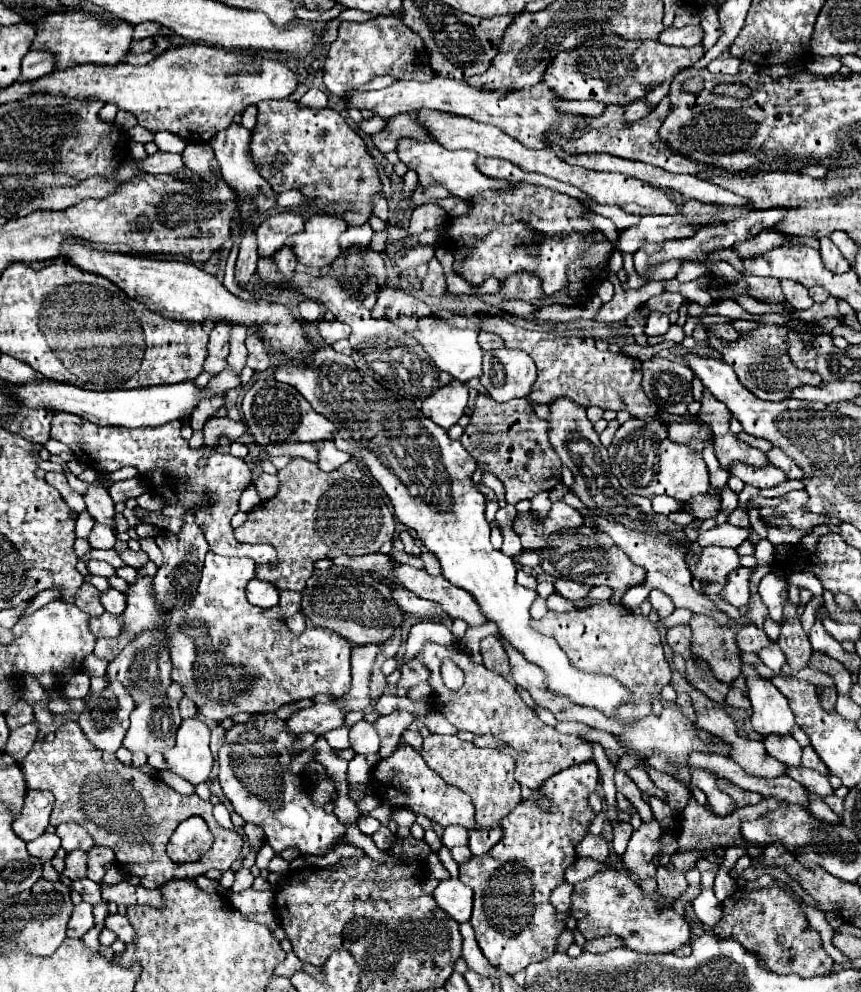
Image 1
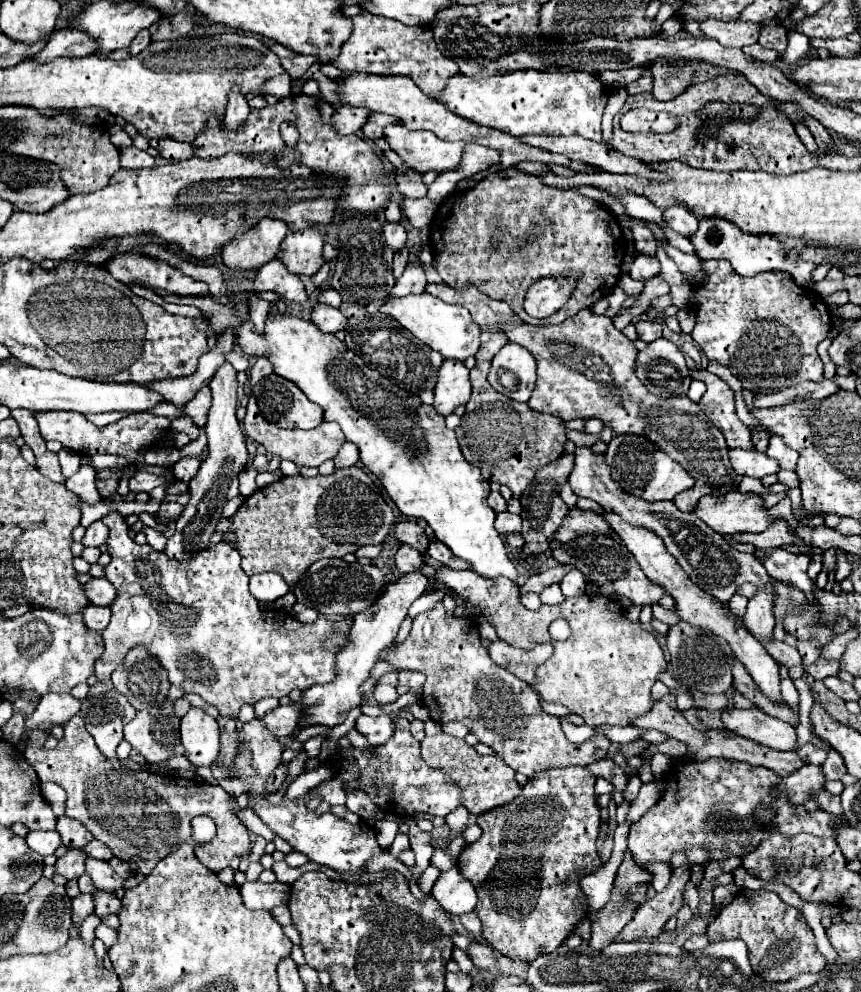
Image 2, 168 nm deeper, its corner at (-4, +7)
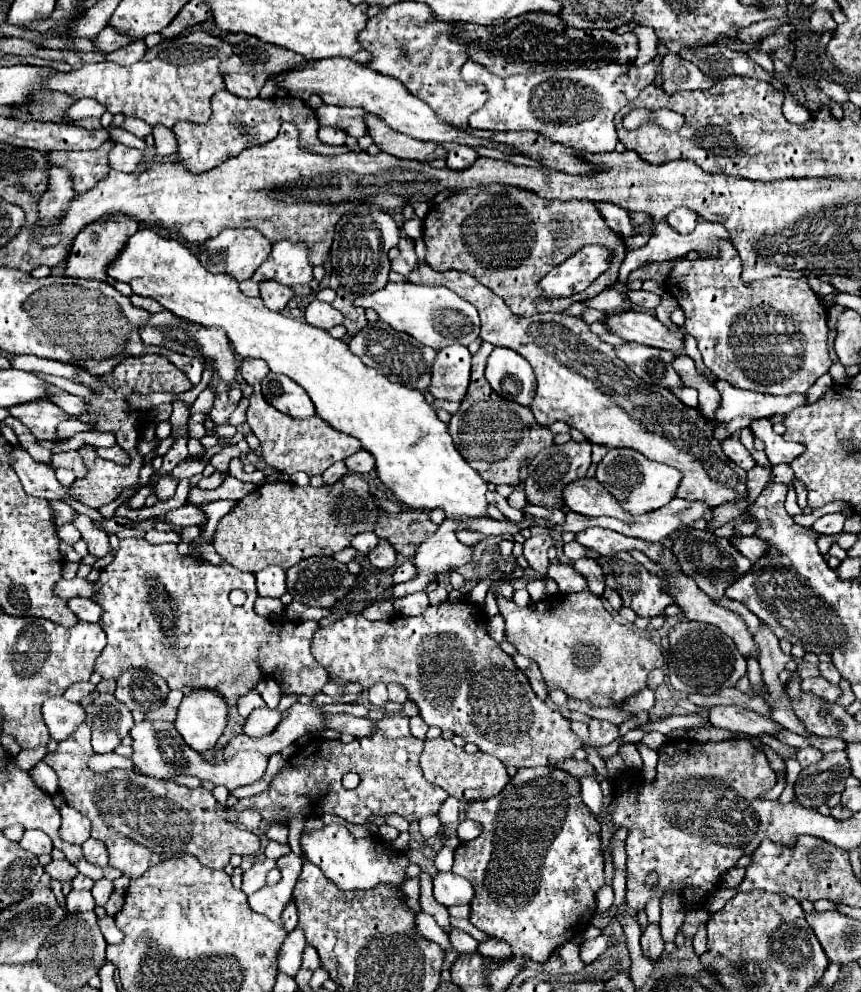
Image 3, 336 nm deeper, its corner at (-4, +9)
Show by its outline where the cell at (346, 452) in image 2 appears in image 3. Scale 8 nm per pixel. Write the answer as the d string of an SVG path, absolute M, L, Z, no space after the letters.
M358 449L352 457L346 457L344 463L352 473L370 473L374 469L374 457L364 449Z

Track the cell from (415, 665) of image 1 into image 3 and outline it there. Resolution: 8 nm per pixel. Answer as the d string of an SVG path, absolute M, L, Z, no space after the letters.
M388 683L388 695L390 695L390 701L396 701L396 703L404 703L408 699L408 691L404 689L404 685L396 685L396 683Z

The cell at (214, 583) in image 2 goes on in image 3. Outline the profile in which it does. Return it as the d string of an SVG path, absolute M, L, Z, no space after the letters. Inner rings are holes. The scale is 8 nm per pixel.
M120 539L112 563L100 571L96 583L98 595L94 601L104 611L100 627L108 637L108 645L96 659L94 671L102 679L118 679L128 667L150 669L164 677L170 689L180 689L184 695L198 689L216 691L224 697L228 707L234 707L238 697L254 691L260 681L272 677L282 679L282 695L318 695L328 683L328 671L324 671L310 653L310 639L320 627L318 621L274 621L260 617L252 605L254 587L252 573L244 573L224 559L216 565L194 555L180 555L174 543L152 545L146 539ZM232 589L242 589L246 593L246 603L242 607L230 603L228 595Z

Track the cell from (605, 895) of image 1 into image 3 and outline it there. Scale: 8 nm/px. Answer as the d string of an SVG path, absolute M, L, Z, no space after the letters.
M606 933L598 935L596 939L584 941L582 949L580 949L580 959L584 963L592 963L592 961L596 961L608 949L608 945L610 945L610 935L606 935Z

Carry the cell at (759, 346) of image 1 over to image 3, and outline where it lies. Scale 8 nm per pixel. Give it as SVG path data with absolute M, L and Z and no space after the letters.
M720 241L720 259L678 259L670 277L666 279L666 291L678 299L678 305L686 313L686 331L698 341L704 365L718 377L734 387L750 389L770 395L806 393L814 381L828 373L832 361L828 357L828 327L826 309L820 297L808 287L806 277L768 277L744 285L740 279L742 265L738 263L738 251L730 241Z

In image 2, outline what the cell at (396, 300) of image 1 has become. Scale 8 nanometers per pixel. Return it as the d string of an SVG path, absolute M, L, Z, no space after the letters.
M408 263L404 269L402 277L396 279L396 285L390 295L410 295L410 293L420 293L426 287L426 275L420 263Z

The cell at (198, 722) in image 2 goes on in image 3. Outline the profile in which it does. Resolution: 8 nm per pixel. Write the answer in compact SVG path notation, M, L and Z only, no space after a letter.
M194 691L184 695L174 721L182 739L198 753L210 751L228 721L228 705L214 691Z

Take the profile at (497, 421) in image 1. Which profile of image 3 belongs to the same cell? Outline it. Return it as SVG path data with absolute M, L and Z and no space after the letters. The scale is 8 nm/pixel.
M482 343L480 351L472 357L472 379L464 401L460 403L460 411L452 415L448 423L448 433L454 439L460 455L474 467L486 483L494 485L512 485L520 483L520 465L524 461L532 461L540 449L554 445L554 433L546 425L538 425L532 417L532 411L520 403L498 397L494 389L484 379L486 359L494 351L494 345Z

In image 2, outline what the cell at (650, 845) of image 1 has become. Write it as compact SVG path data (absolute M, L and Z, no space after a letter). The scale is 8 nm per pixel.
M656 865L656 867L648 867L648 871L654 875L652 879L652 887L656 891L662 891L668 881L670 881L670 865Z

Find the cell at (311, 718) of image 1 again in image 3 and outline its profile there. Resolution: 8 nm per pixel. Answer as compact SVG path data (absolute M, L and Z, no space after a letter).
M268 707L256 709L246 719L244 733L250 735L250 737L268 735L268 733L272 733L280 725L280 719L282 719L282 713L278 709L268 709Z

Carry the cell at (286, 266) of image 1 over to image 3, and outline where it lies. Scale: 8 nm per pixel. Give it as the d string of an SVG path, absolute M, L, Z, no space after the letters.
M260 281L260 297L272 311L282 311L294 295L294 289L288 289L286 285L280 285L276 281Z

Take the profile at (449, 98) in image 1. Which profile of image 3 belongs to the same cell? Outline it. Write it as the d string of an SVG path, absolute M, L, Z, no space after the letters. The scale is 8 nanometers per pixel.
M466 61L462 79L488 87L488 101L468 117L472 129L488 131L538 131L556 143L570 145L586 153L614 151L618 135L614 131L614 115L630 105L638 93L656 77L656 65L650 61L644 67L610 63L600 69L562 69L546 73L512 75L506 79L494 77L476 61Z

